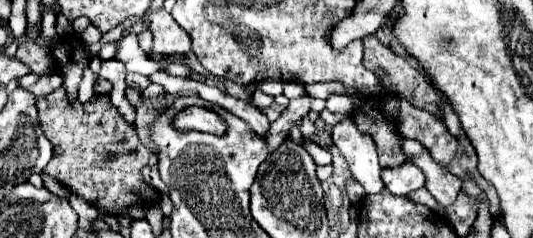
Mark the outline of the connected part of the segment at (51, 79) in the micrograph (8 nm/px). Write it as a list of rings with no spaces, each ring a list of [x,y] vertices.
[[[46,74],[34,86],[30,86],[30,92],[38,98],[38,96],[44,96],[44,94],[48,94],[50,90],[54,90],[58,86],[62,86],[62,78],[58,74]]]

